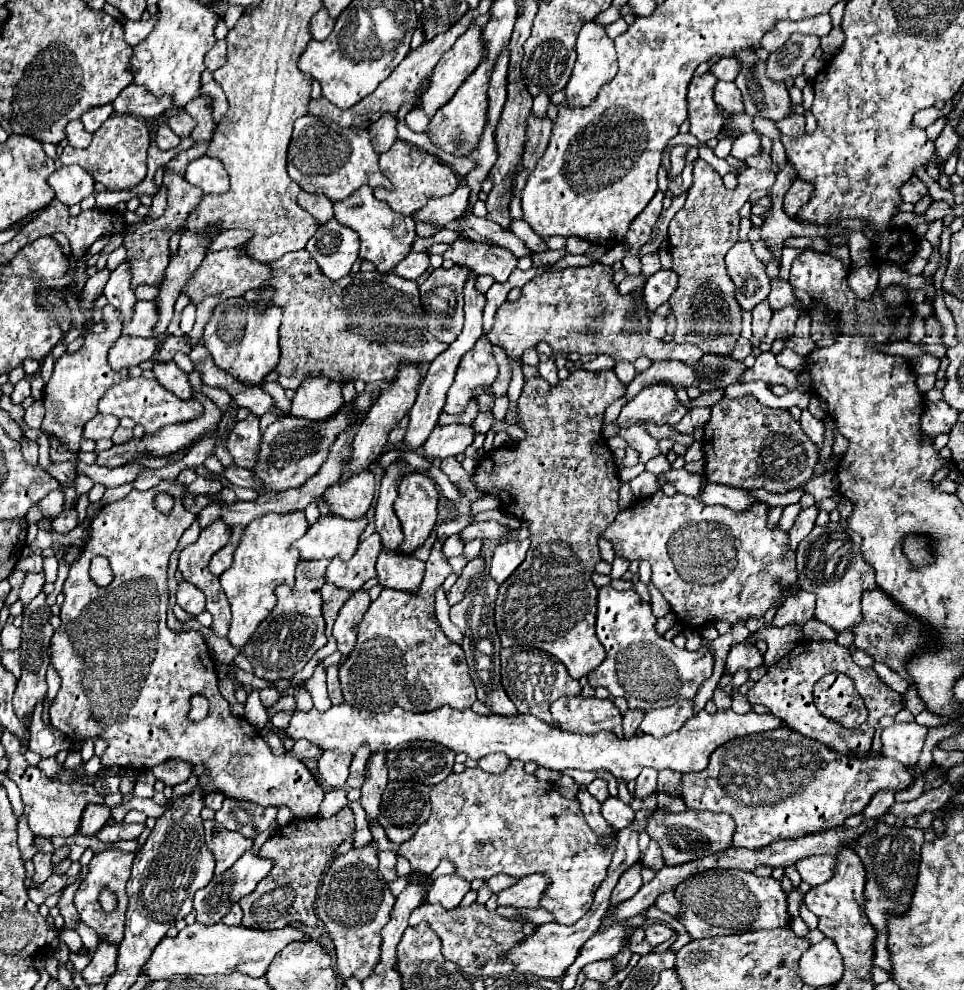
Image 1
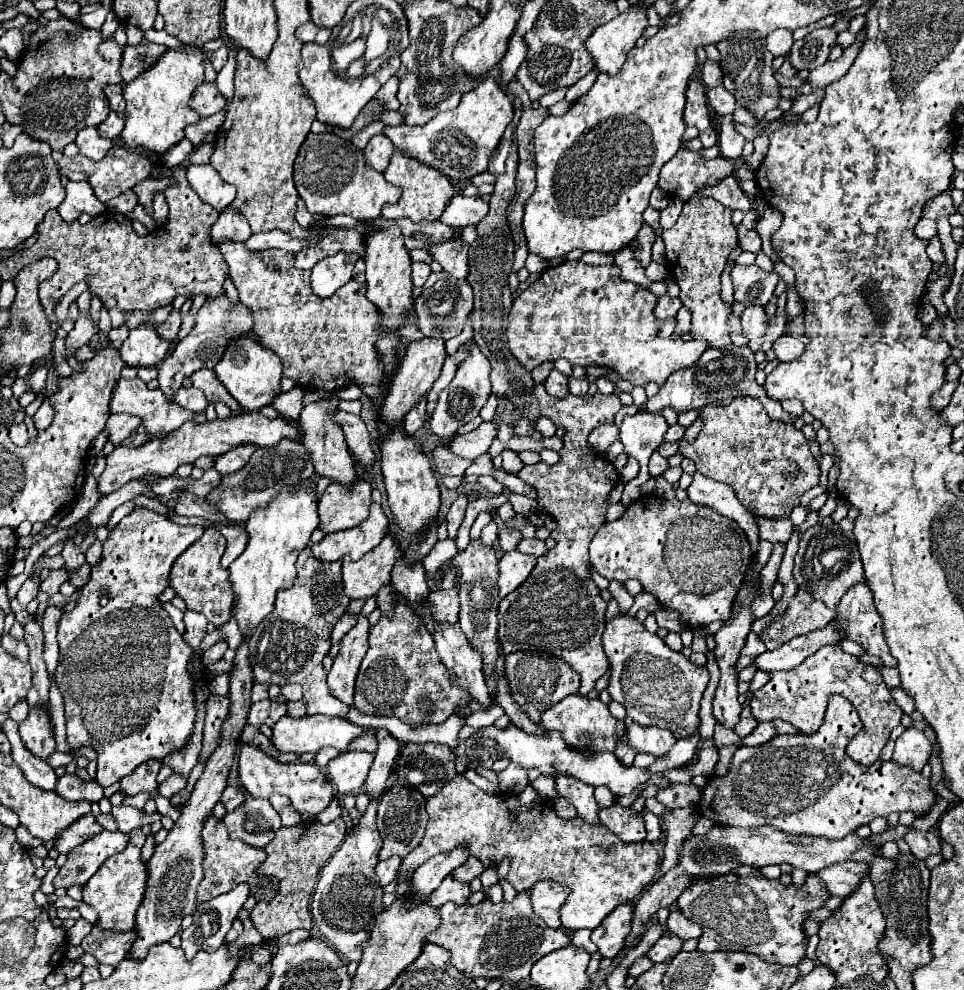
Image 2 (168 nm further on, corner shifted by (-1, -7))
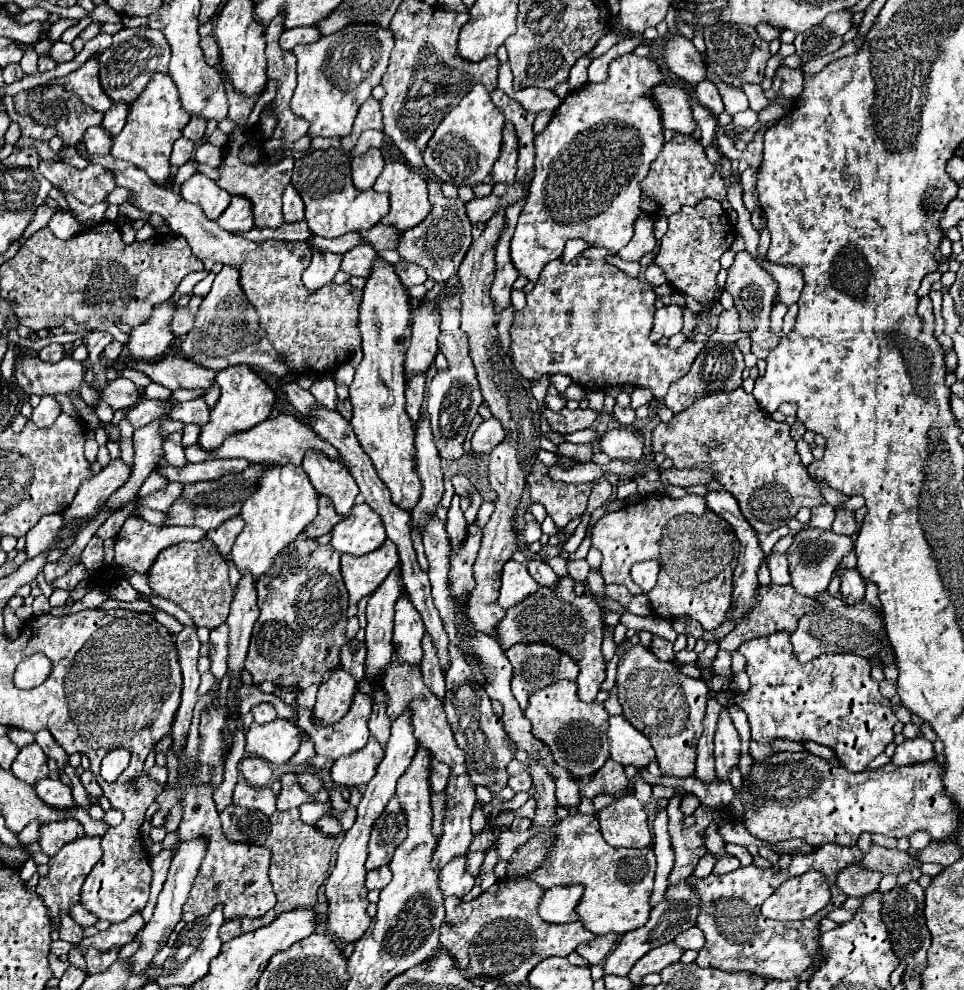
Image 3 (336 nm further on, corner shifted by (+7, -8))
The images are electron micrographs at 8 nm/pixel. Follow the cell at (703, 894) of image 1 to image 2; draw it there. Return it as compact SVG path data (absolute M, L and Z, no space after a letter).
M812 873L802 887L794 883L782 885L778 879L766 879L764 875L722 875L694 881L676 903L682 915L694 923L698 921L704 929L698 951L746 951L768 963L798 965L806 957L808 945L802 925L808 913L824 907L830 897L816 873Z

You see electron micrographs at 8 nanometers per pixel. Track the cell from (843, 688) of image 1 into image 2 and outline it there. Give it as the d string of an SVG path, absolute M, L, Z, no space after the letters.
M832 695L828 701L828 709L826 709L826 719L824 725L814 733L814 735L778 735L772 741L758 745L758 747L738 747L730 765L730 771L726 777L712 777L708 781L708 785L702 789L702 801L700 801L700 813L708 819L712 819L714 823L720 825L734 825L734 827L742 827L742 829L752 829L752 827L760 827L760 825L776 825L778 829L792 833L792 835L816 835L816 837L826 837L826 839L842 839L850 833L854 833L860 825L868 825L872 819L876 817L888 817L890 813L904 813L910 811L916 817L922 817L930 811L930 807L936 805L936 793L930 787L930 779L924 777L922 773L914 773L912 767L902 767L898 763L892 761L876 761L872 767L860 767L858 763L854 763L848 755L846 755L846 745L848 741L854 737L854 733L858 733L858 729L862 727L860 717L856 713L856 709L840 695Z

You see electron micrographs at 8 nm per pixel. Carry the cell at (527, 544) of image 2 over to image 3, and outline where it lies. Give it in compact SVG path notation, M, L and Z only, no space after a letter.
M528 558L526 568L528 568L530 576L532 576L540 586L554 586L554 584L556 584L556 574L554 574L554 570L552 570L546 562L536 560L536 558Z

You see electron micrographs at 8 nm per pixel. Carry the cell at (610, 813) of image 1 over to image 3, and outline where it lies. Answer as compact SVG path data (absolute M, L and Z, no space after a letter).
M622 796L616 804L610 804L604 810L600 810L598 822L600 822L600 832L604 840L614 848L646 848L652 842L648 816L644 812L644 806L634 796Z

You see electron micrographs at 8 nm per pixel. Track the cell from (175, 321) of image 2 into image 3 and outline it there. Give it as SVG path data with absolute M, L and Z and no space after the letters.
M176 308L176 314L170 322L170 330L174 332L174 336L184 336L192 328L192 320L194 316L190 314L188 308Z

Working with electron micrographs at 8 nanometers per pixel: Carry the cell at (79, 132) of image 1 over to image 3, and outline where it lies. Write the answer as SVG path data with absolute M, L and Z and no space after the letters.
M96 126L96 128L88 128L84 132L82 144L84 144L88 156L106 156L106 154L110 154L112 138L106 134L106 130Z

